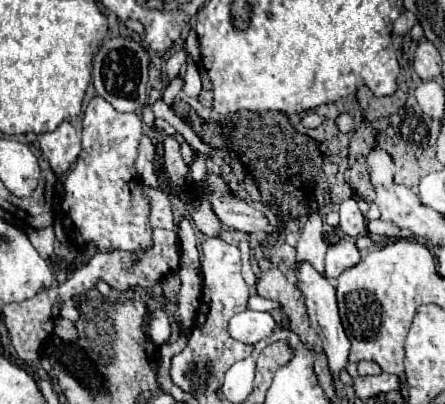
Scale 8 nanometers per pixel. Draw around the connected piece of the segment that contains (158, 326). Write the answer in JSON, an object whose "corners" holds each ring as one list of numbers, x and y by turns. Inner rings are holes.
{"corners":[[156,308,150,312,150,322,148,322,148,336,152,342,156,342,156,346,162,346,168,336,170,336,170,322,168,316,162,308]]}

